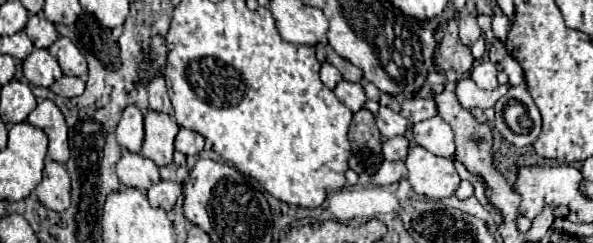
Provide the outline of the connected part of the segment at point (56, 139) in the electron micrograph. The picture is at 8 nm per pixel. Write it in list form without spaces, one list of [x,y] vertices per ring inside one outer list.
[[[52,100],[40,102],[28,116],[28,122],[40,130],[46,132],[50,144],[48,144],[48,154],[56,162],[66,162],[70,158],[68,152],[68,134],[66,134],[66,122],[62,112]]]

